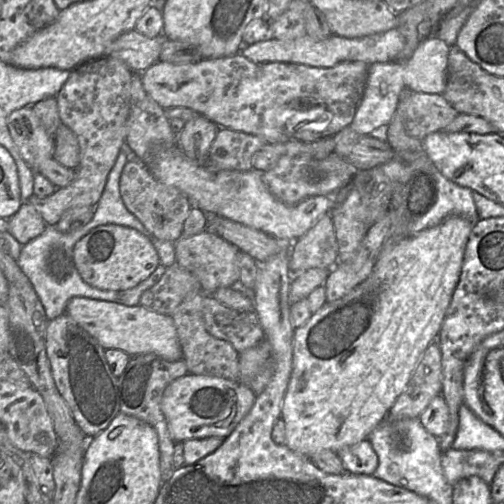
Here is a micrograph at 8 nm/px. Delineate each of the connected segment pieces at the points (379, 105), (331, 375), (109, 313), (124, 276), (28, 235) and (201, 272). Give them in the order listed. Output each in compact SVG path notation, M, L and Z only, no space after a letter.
M436 35L423 39L406 61L376 62L369 65L363 96L349 127L370 135L376 129L385 129L397 110L400 93L404 89L427 94L442 94L446 87L450 46Z
M450 216L440 224L406 236L395 243L386 244L373 264L369 275L345 296L326 302L322 308L312 314L301 327L295 329L293 338L293 364L290 382L282 403L281 419L285 422L285 445L292 451L311 458L316 452L329 449L338 453L342 448L355 445L368 439L370 433L387 417L397 398L405 390L414 370L428 346L437 339L445 315L450 306L458 283L466 245L473 223L460 216Z
M74 297L67 303L65 313L106 349L119 349L129 356L155 354L167 361L183 358L176 326L171 315L153 312L141 305L125 306L118 303Z
M105 224L90 230L74 246L73 260L83 281L107 291L123 291L146 280L160 265L152 242L135 229Z
M27 201L8 219L8 232L23 246L41 235L47 224L36 209Z
M204 230L191 236L182 235L174 242L176 262L200 282L201 290L212 295L218 288L231 287L240 280L237 254L240 249L215 232Z

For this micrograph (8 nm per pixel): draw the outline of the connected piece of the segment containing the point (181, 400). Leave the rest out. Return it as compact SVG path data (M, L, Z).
M187 373L164 390L161 409L175 442L207 437L228 437L252 409L257 395L243 382L222 377Z

